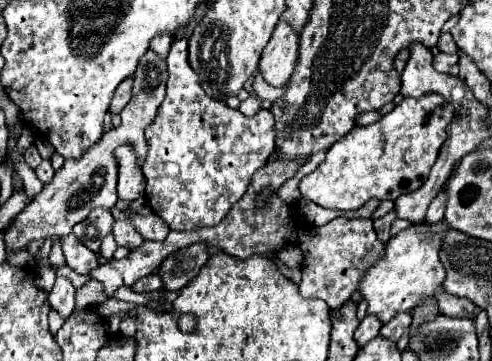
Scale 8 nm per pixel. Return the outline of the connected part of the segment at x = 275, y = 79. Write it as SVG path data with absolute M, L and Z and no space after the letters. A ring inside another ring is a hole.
M279 20L269 44L261 54L259 72L263 74L267 84L275 88L285 88L297 66L297 58L299 38L285 20Z

